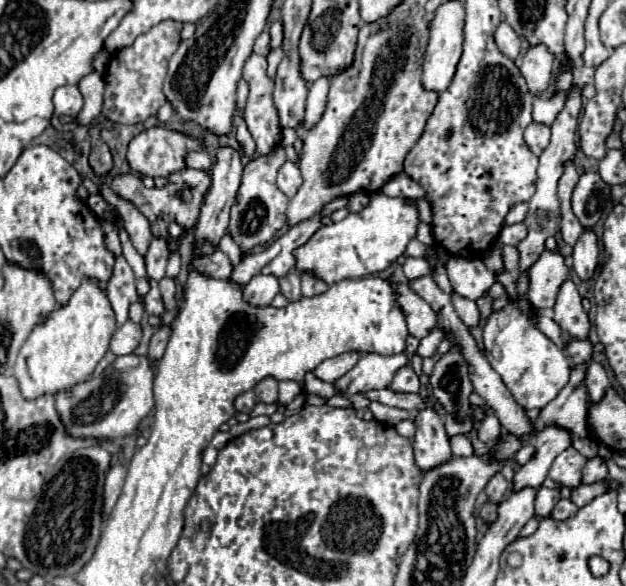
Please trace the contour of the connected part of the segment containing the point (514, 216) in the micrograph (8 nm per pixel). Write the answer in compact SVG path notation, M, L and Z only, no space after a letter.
M527 202L515 204L515 206L509 210L509 214L507 214L507 218L505 218L505 224L517 224L517 222L523 222L525 216L527 216L527 210L529 210L529 204L527 204Z

